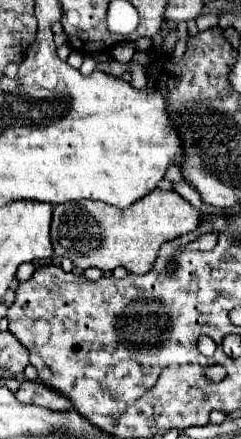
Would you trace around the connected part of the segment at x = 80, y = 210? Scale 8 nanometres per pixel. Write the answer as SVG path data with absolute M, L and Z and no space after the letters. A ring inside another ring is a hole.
M155 188L155 192L149 192L143 200L125 210L95 200L57 204L53 208L51 244L55 256L69 258L81 270L91 266L101 270L125 266L129 272L145 274L151 270L163 242L193 232L199 222L199 212L185 198L181 198L177 192Z

